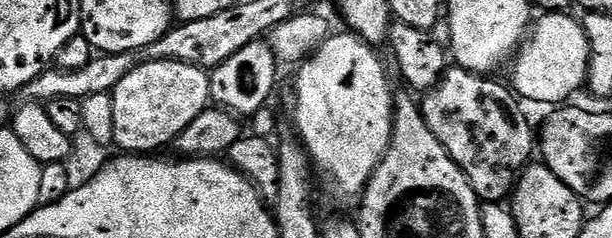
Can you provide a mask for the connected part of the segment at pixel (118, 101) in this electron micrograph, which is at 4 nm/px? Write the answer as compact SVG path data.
M149 60L137 66L114 87L112 93L114 144L126 154L154 154L165 146L173 145L174 139L185 130L211 103L210 78L203 69L176 62L175 60Z

